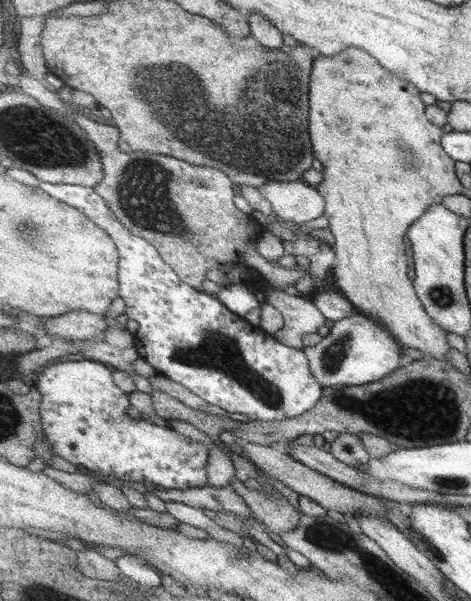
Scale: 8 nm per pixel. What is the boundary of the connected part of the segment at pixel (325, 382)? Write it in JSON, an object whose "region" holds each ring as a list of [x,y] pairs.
{"region":[[[357,311],[353,316],[338,320],[333,328],[330,328],[328,335],[325,335],[313,348],[306,347],[303,350],[310,360],[311,370],[325,388],[343,385],[359,386],[391,376],[401,366],[403,346],[395,337],[391,336],[387,328],[383,328],[381,323]]]}

